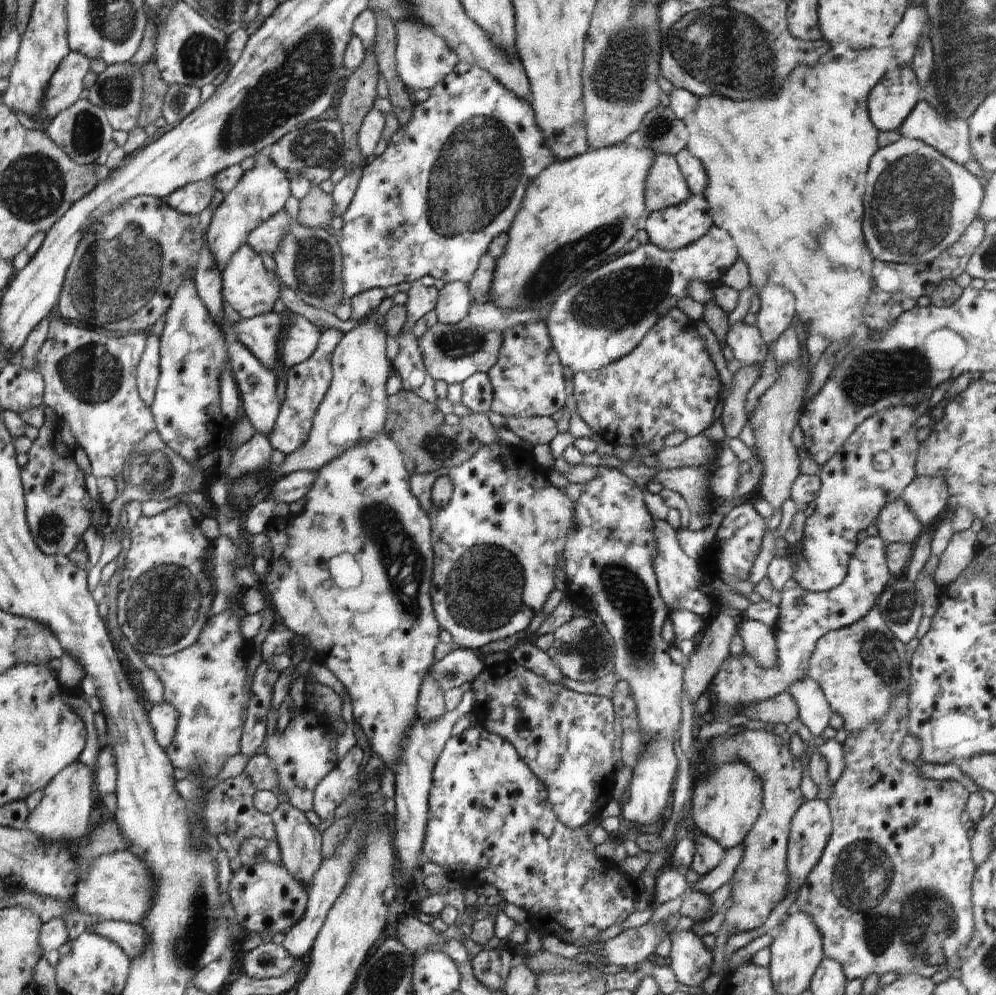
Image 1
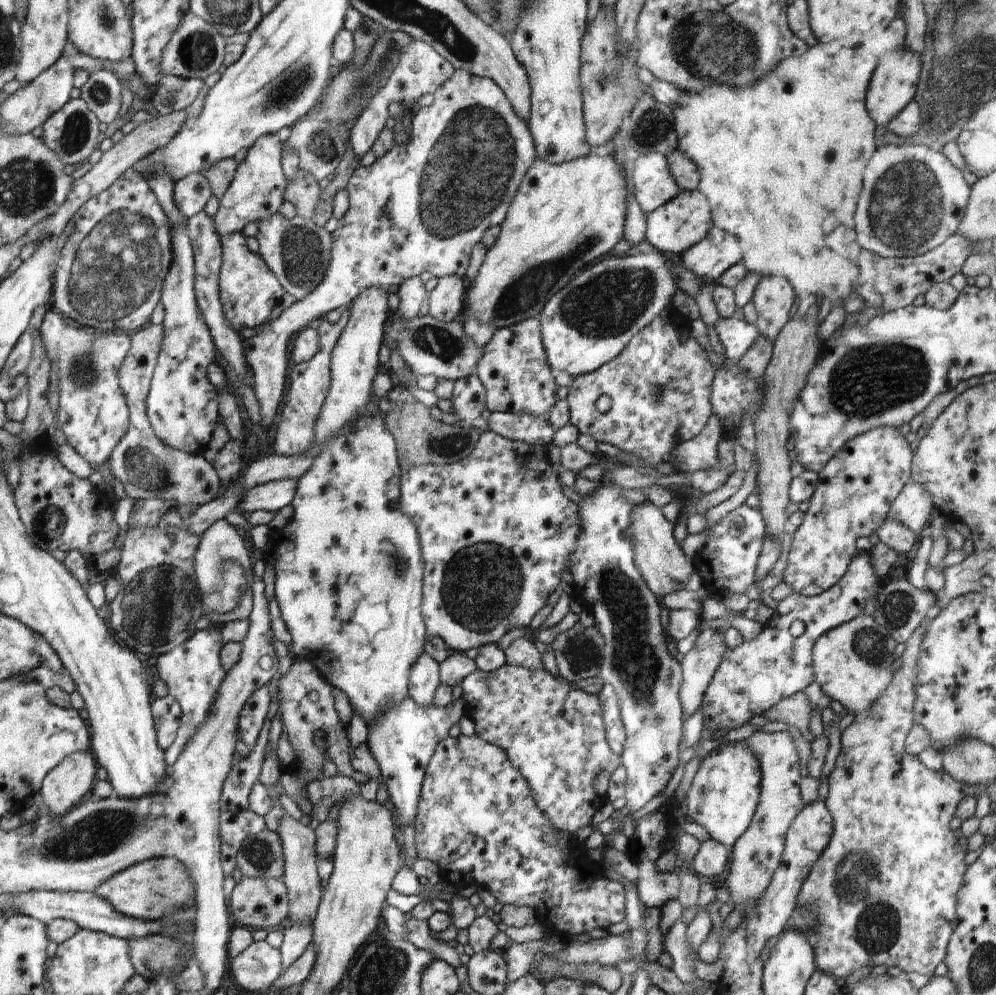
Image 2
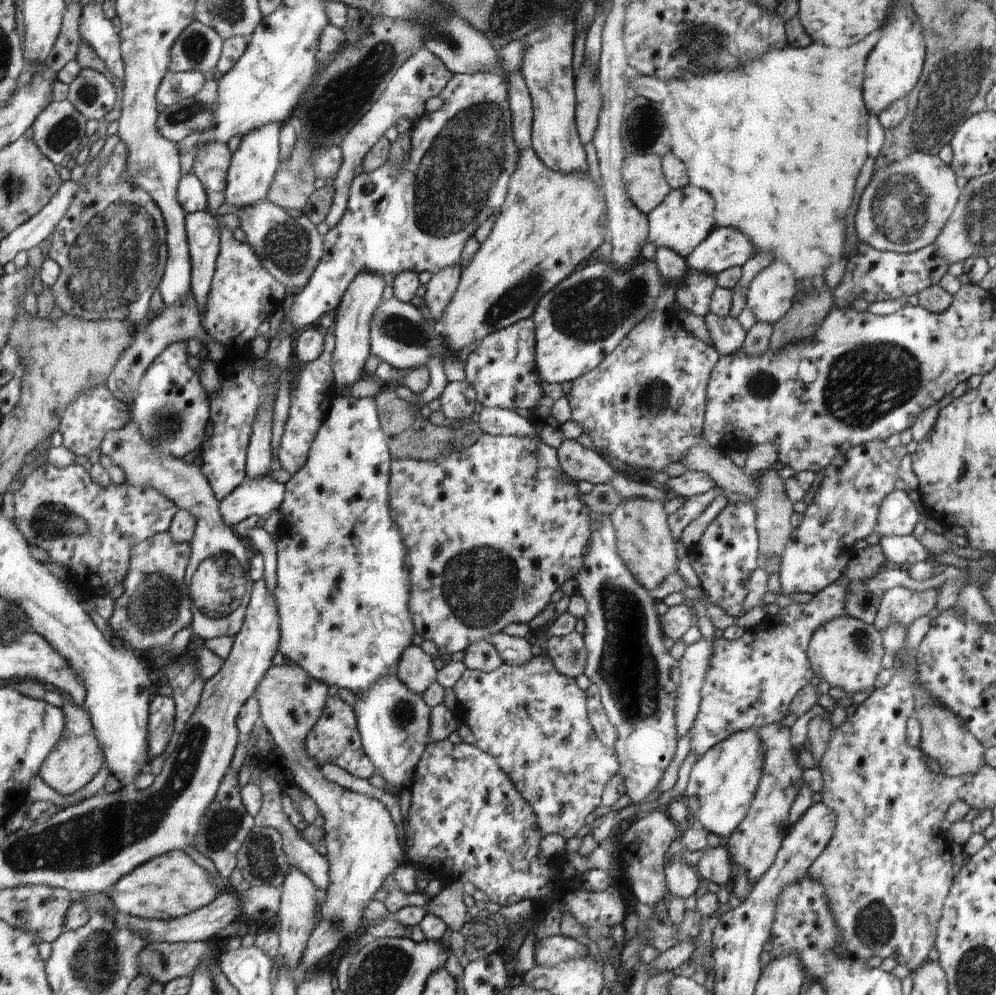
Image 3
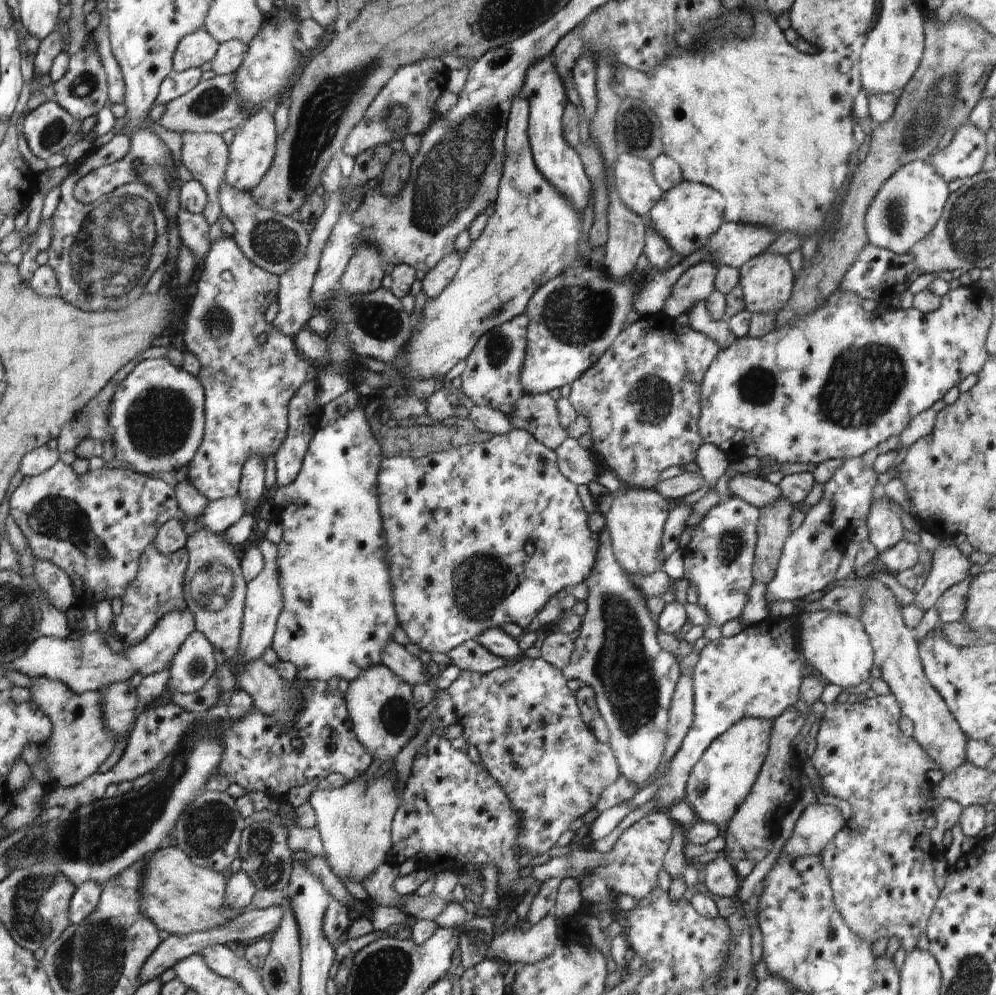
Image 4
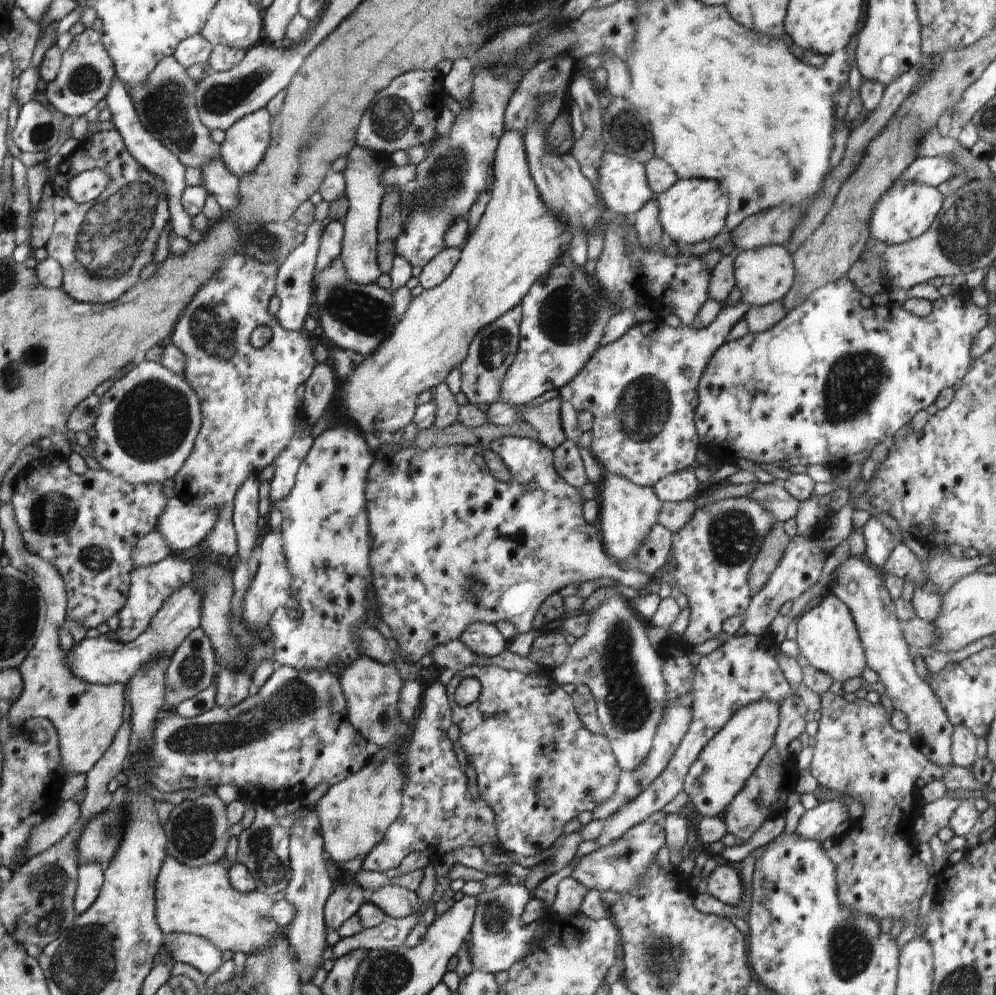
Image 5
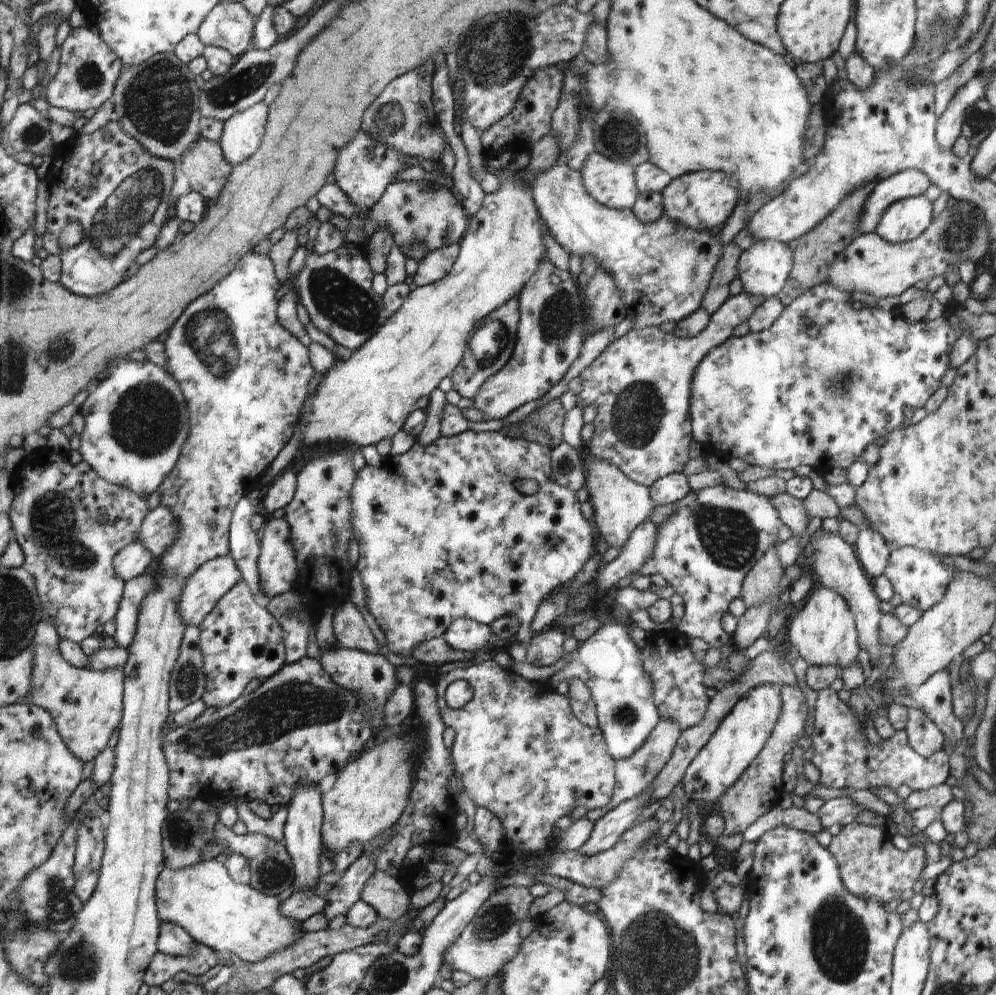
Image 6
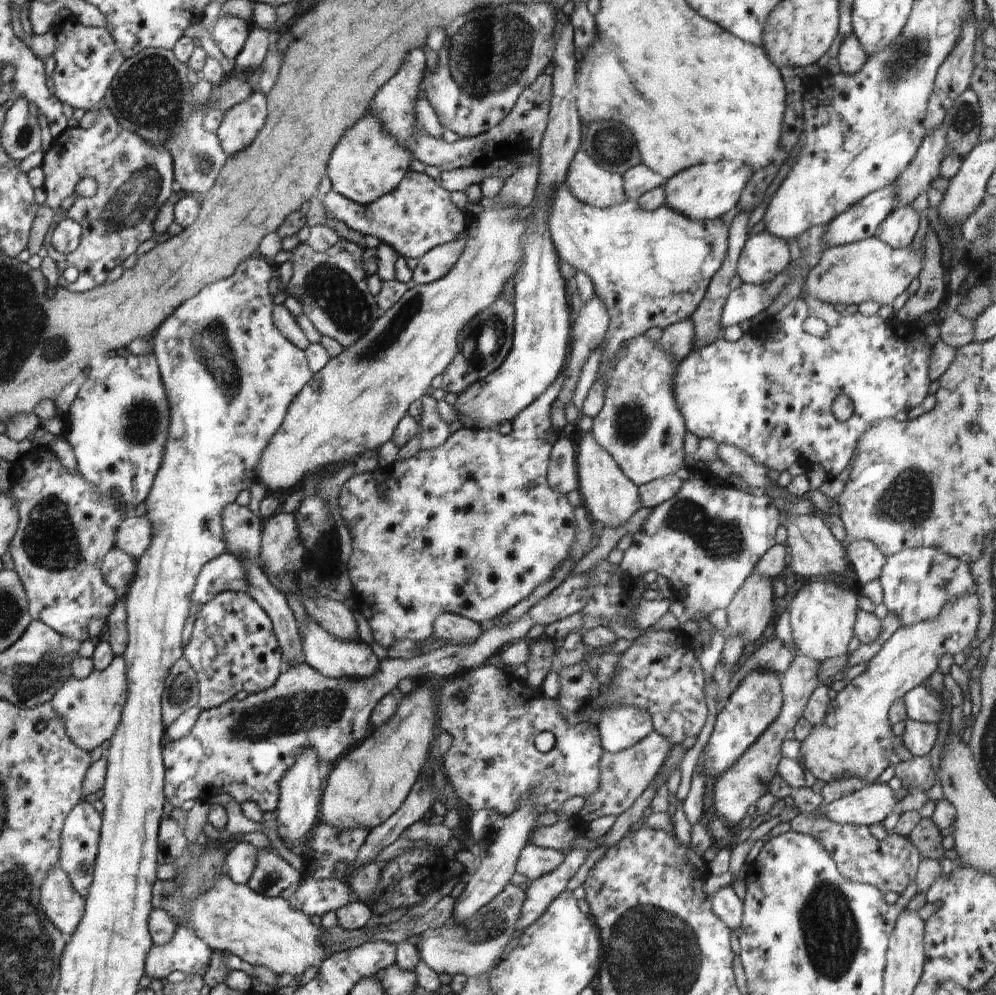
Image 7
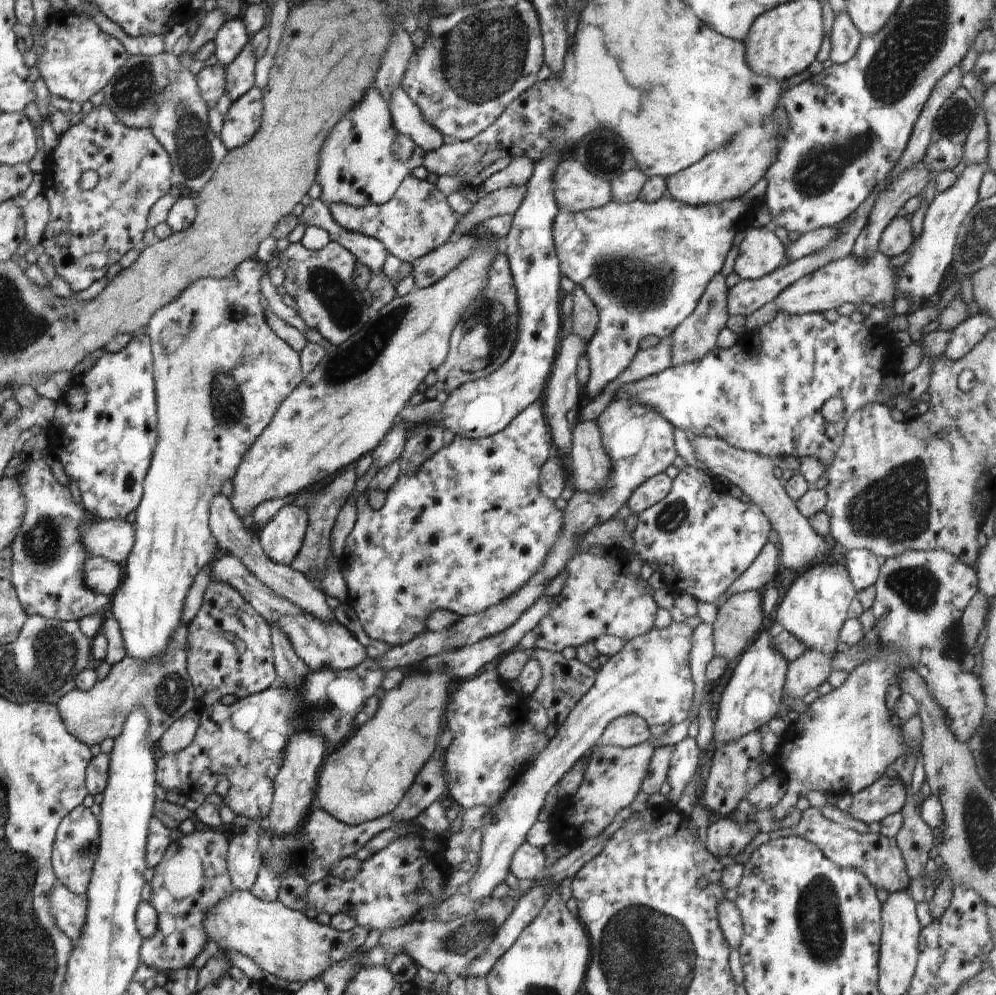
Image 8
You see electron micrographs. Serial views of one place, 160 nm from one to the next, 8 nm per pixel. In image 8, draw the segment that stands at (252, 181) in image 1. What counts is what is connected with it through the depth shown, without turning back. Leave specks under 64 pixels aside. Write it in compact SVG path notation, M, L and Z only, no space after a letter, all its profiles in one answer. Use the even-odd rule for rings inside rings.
M256 86L232 103L218 134L228 151L250 142L260 128L262 113L262 92Z

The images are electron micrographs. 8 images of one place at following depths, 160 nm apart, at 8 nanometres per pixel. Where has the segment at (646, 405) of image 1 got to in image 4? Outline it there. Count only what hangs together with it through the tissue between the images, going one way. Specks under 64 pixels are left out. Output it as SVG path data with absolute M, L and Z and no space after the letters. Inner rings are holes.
M666 313L640 316L620 331L613 343L580 378L571 384L568 397L578 415L589 420L592 451L602 456L606 466L628 488L654 489L660 473L670 466L694 462L703 443L698 419L701 415L701 384L721 346L709 336L676 324Z

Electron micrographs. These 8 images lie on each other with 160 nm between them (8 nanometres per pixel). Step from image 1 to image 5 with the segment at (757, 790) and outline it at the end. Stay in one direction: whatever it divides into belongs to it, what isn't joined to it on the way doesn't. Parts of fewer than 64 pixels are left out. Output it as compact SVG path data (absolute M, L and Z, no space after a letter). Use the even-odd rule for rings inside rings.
M760 699L739 708L699 752L683 782L683 790L695 808L697 819L716 817L724 812L746 780L754 774L760 760L772 746L779 725L779 705Z

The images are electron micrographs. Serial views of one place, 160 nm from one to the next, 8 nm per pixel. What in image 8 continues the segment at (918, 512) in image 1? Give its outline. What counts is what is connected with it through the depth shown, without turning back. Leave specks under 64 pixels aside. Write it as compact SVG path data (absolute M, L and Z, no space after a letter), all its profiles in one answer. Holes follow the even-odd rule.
M852 549L846 555L846 570L850 575L853 587L864 590L878 580L882 560L866 549Z

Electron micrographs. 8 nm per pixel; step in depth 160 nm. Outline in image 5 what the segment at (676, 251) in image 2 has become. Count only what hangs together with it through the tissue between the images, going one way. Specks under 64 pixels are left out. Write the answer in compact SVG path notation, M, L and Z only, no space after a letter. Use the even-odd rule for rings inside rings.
M678 179L667 191L657 195L659 221L665 237L676 244L696 244L712 239L725 230L729 213L729 194L714 179Z

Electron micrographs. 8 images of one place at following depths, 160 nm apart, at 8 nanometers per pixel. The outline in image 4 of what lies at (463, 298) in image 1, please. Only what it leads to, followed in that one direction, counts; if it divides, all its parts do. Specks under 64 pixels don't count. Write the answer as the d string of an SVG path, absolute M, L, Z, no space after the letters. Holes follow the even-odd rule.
M454 250L448 256L440 259L434 267L428 271L422 282L422 291L428 299L438 296L451 283L456 271L460 268L463 257Z

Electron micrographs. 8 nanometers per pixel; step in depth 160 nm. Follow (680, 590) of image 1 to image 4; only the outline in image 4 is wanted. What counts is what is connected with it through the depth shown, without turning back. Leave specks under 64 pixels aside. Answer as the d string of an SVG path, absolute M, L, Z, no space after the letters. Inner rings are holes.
M627 488L623 495L614 497L610 510L604 515L605 529L609 532L616 560L629 576L647 575L663 570L666 558L661 556L659 550L663 528L672 505L655 488Z

